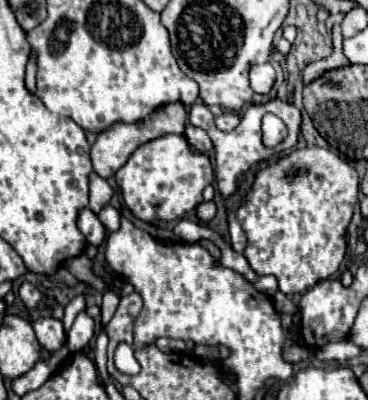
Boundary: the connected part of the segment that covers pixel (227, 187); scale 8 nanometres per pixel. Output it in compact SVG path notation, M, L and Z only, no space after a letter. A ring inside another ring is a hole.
M271 99L269 103L261 103L261 105L251 105L247 107L243 113L241 113L241 123L237 125L237 129L233 129L231 133L223 133L215 127L213 123L213 113L203 105L203 103L195 103L191 107L191 113L189 113L189 123L195 125L195 127L201 127L207 131L207 135L211 137L213 141L213 147L215 147L215 157L217 157L217 163L215 163L215 175L217 175L217 187L221 191L223 197L227 195L233 195L235 189L237 189L237 179L239 175L245 171L245 169L251 169L255 163L263 161L263 159L269 159L271 155L275 153L281 153L285 149L291 149L293 145L297 145L297 139L299 139L299 131L301 131L301 113L299 109L295 109L291 103L285 103L285 101L279 101L279 99ZM265 113L273 113L277 115L279 119L283 119L283 123L287 125L287 137L275 145L275 147L265 147L263 145L263 137L261 137L261 117Z

